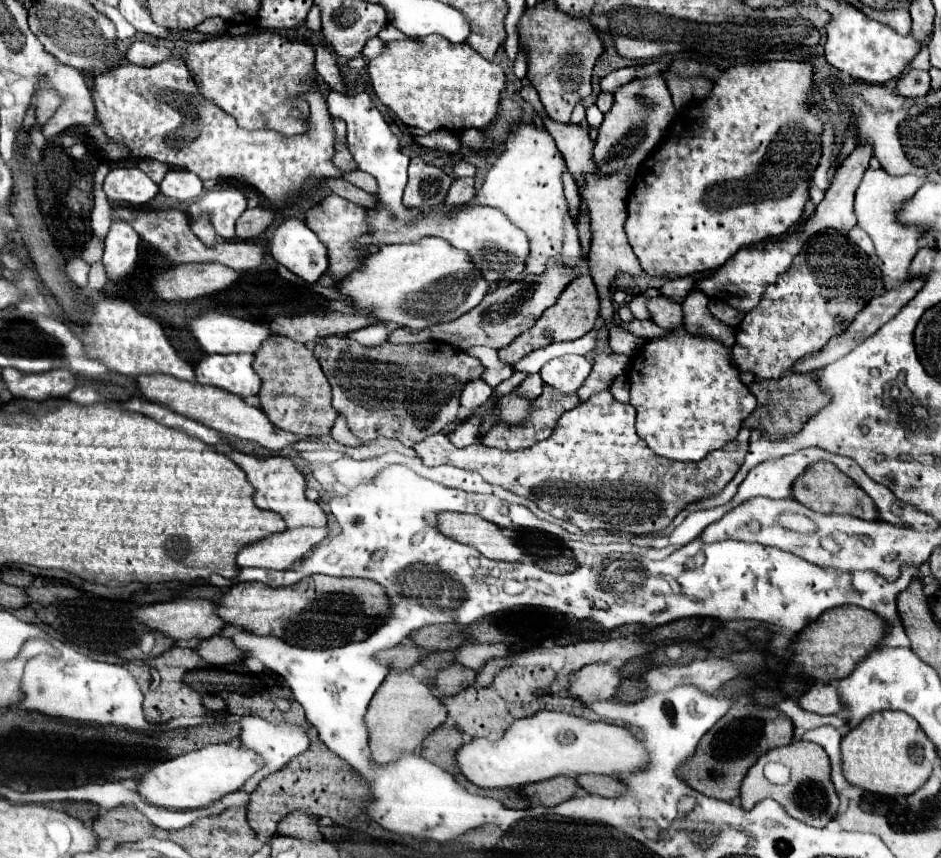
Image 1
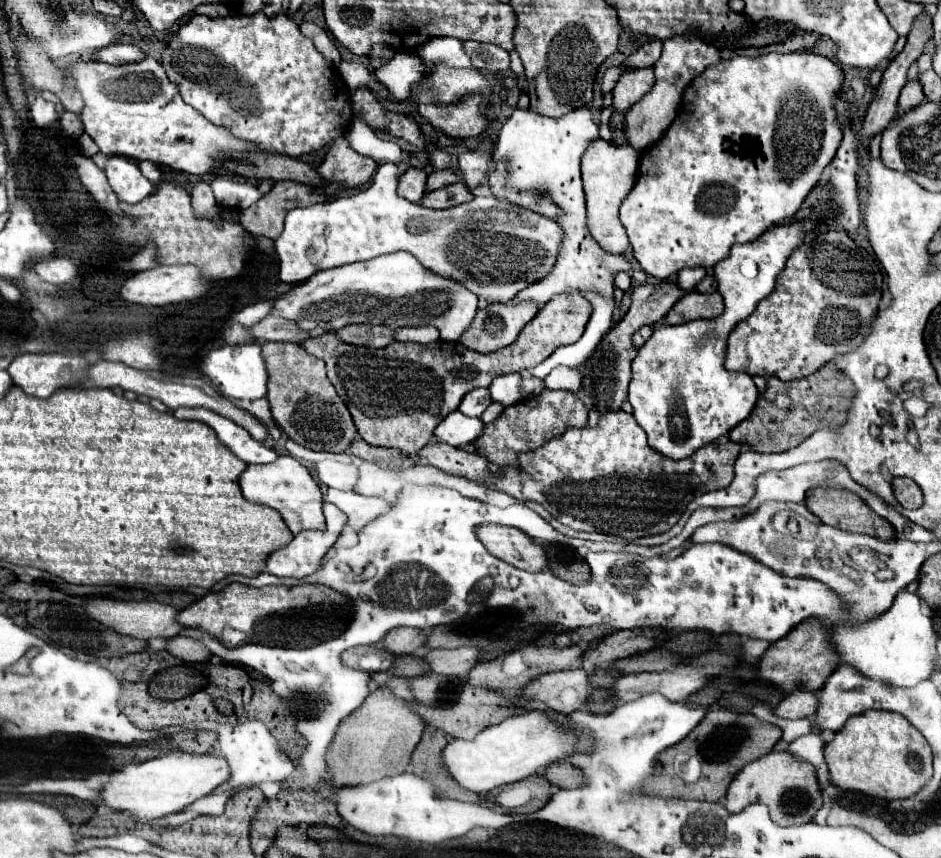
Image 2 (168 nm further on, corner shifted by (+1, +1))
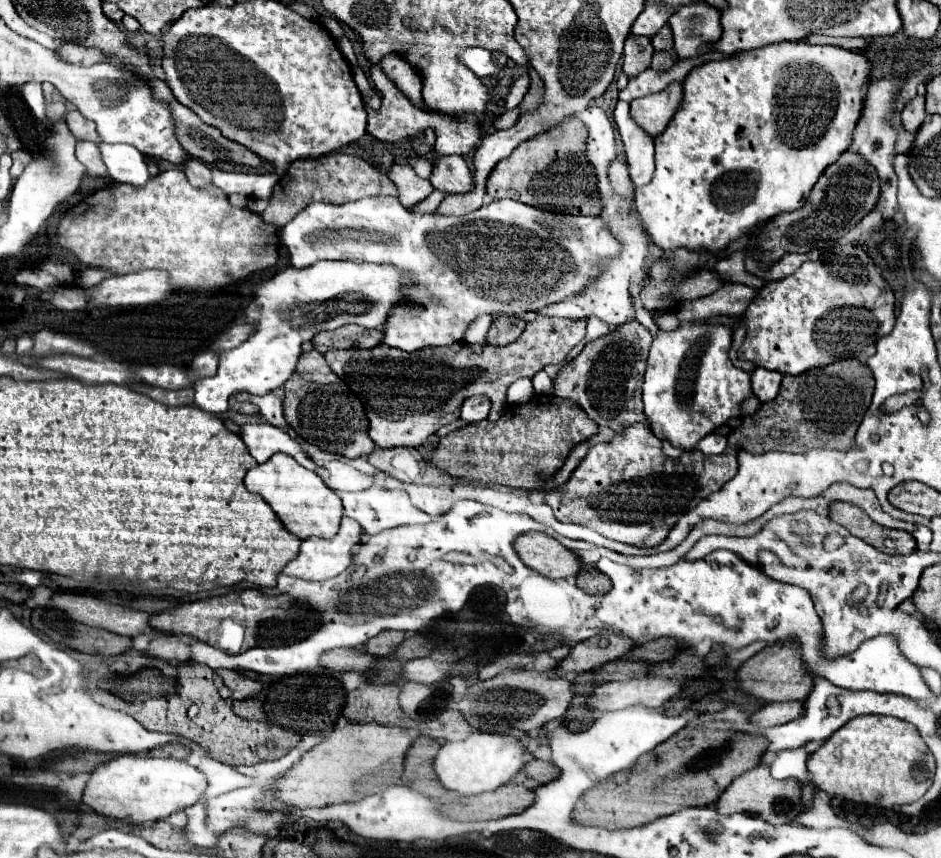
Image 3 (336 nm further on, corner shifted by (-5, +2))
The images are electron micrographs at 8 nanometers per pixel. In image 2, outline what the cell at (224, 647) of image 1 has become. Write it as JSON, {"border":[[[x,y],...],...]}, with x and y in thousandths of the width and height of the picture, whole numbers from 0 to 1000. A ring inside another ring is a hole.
{"border":[[[200,741],[183,744],[179,748],[179,760],[196,772],[221,772],[225,767],[225,760],[217,753],[217,748]]]}

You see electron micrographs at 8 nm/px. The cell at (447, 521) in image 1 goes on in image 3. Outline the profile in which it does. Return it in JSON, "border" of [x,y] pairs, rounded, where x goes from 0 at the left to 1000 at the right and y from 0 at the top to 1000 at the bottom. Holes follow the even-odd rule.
{"border":[[[559,621],[548,628],[553,652],[567,666],[584,675],[604,675],[616,668],[616,652],[580,621]]]}

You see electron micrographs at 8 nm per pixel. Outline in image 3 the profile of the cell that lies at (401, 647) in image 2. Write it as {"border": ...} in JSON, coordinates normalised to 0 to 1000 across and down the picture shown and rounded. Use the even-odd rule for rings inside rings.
{"border":[[[406,735],[393,747],[387,749],[387,759],[397,763],[397,766],[412,766],[421,759],[421,754],[429,747],[427,735]]]}

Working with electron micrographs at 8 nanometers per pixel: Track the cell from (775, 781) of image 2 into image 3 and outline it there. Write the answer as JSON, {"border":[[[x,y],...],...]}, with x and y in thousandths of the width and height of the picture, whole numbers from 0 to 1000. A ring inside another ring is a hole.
{"border":[[[806,892],[806,894],[797,896],[797,899],[793,899],[791,903],[782,906],[776,913],[776,917],[765,927],[765,931],[761,934],[759,941],[767,950],[778,950],[778,948],[806,950],[806,952],[810,952],[818,962],[840,959],[854,943],[852,931],[850,931],[850,915],[848,915],[848,910],[842,910],[842,908],[825,910],[818,903],[816,894],[810,894],[810,892]]]}

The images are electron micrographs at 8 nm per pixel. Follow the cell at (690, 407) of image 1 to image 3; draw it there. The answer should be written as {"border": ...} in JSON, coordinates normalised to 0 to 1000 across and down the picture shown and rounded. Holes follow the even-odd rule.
{"border":[[[723,379],[718,386],[701,386],[691,404],[689,428],[684,437],[684,481],[691,488],[693,505],[712,514],[716,521],[735,523],[746,509],[769,495],[774,488],[786,486],[789,467],[799,458],[797,437],[778,425],[774,407],[778,402],[778,383],[772,379]]]}

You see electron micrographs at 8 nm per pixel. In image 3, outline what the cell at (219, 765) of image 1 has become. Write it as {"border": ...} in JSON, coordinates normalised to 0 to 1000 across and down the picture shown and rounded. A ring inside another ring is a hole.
{"border":[[[125,880],[98,899],[89,920],[87,936],[94,938],[102,950],[119,955],[138,955],[140,959],[149,962],[155,957],[176,955],[179,950],[206,938],[217,924],[217,920],[217,903],[198,887],[151,880]]]}

